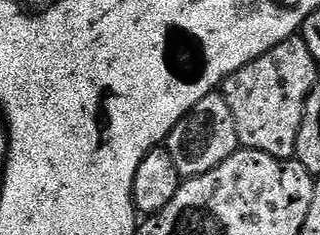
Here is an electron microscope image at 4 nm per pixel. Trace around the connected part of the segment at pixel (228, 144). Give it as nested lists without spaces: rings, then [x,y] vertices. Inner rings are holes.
[[[216,92],[205,96],[193,104],[193,108],[173,128],[168,136],[165,148],[169,156],[173,156],[173,164],[177,164],[177,172],[180,179],[196,178],[205,172],[213,172],[229,156],[233,156],[240,150],[239,137],[237,136],[237,124],[233,124],[233,112],[229,112],[229,104],[222,92]]]

